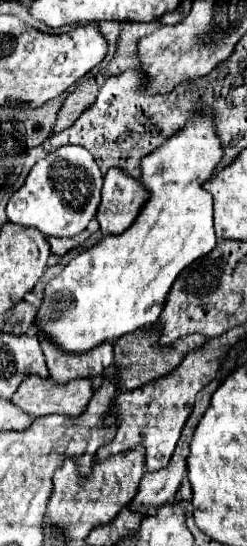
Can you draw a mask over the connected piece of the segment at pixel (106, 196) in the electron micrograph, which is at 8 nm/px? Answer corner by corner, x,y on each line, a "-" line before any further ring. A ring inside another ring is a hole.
110,168
104,176
102,200
98,206
98,224
104,236
124,232
138,216
148,192
142,184
118,168

